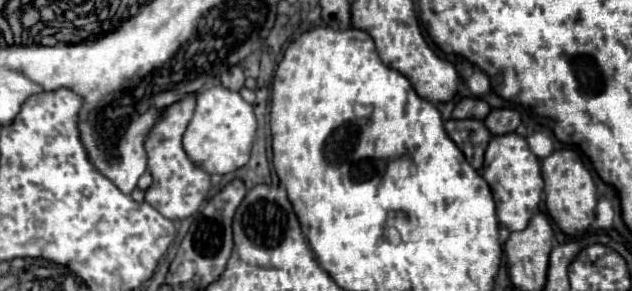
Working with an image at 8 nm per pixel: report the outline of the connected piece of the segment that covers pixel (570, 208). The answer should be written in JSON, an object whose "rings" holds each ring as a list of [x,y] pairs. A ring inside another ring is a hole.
{"rings":[[[560,149],[542,159],[542,177],[544,177],[544,193],[546,193],[546,209],[556,221],[556,225],[566,235],[582,235],[590,223],[596,219],[596,185],[582,163],[580,155],[572,149]]]}

